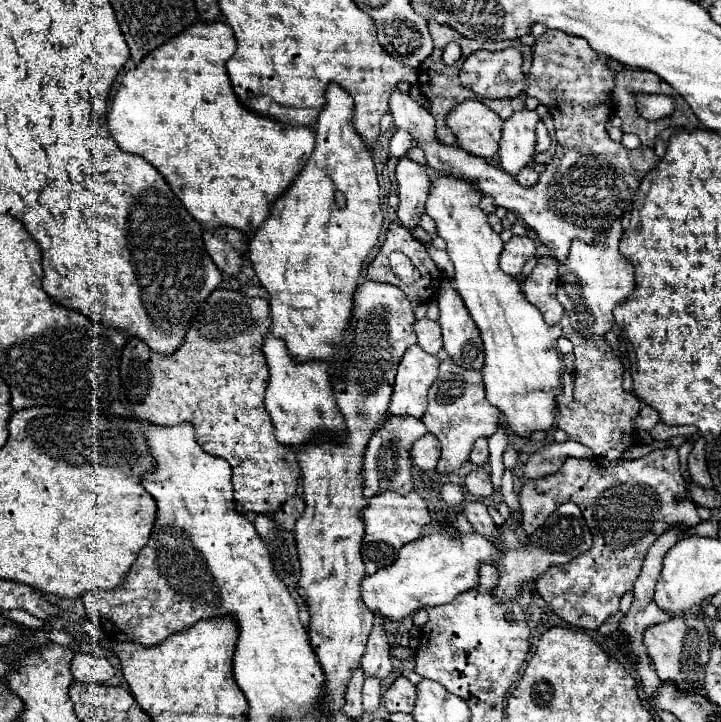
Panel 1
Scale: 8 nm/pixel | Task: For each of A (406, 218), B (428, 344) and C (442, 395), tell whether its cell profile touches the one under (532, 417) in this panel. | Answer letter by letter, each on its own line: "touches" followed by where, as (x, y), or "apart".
A: touches (429, 195)
B: apart
C: touches (486, 395)

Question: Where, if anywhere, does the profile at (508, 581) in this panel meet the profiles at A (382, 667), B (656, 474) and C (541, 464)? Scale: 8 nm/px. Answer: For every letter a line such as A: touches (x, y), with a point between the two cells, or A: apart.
A: touches (381, 615)
B: touches (587, 527)
C: apart

